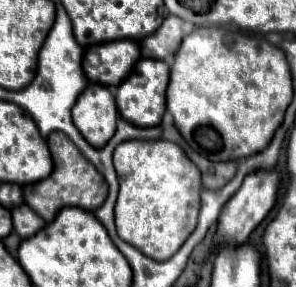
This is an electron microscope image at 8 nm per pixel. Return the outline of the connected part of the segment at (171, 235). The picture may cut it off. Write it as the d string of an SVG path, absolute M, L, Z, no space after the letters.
M127 140L113 154L119 181L117 234L153 260L171 258L197 226L201 176L185 152L167 140Z

